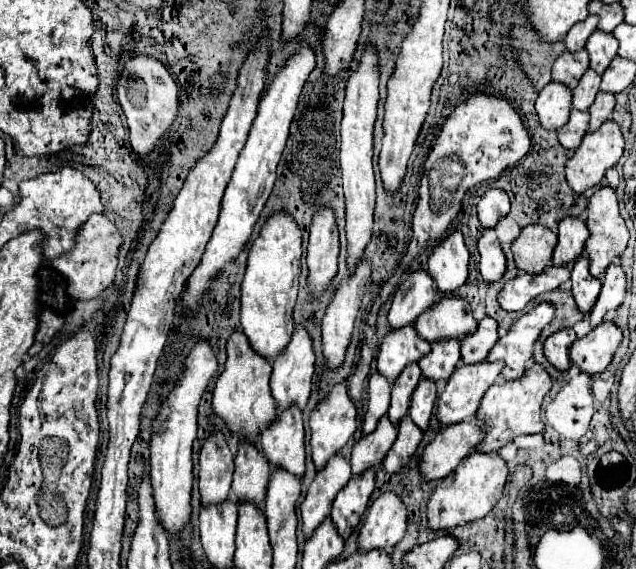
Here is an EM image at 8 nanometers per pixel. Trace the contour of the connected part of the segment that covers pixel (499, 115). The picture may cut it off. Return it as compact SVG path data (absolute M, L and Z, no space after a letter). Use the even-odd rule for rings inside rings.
M480 92L480 94L468 96L464 102L456 104L452 114L442 124L440 134L424 162L424 174L422 174L422 180L418 186L418 204L416 204L414 218L412 218L412 240L410 240L406 256L402 258L402 264L410 264L414 260L414 256L418 256L426 246L432 246L446 236L446 230L448 230L452 218L458 214L458 210L462 206L464 194L472 186L486 182L486 180L496 180L508 166L510 168L516 166L516 162L528 150L530 150L530 136L522 124L520 114L506 98L502 98L498 94Z

